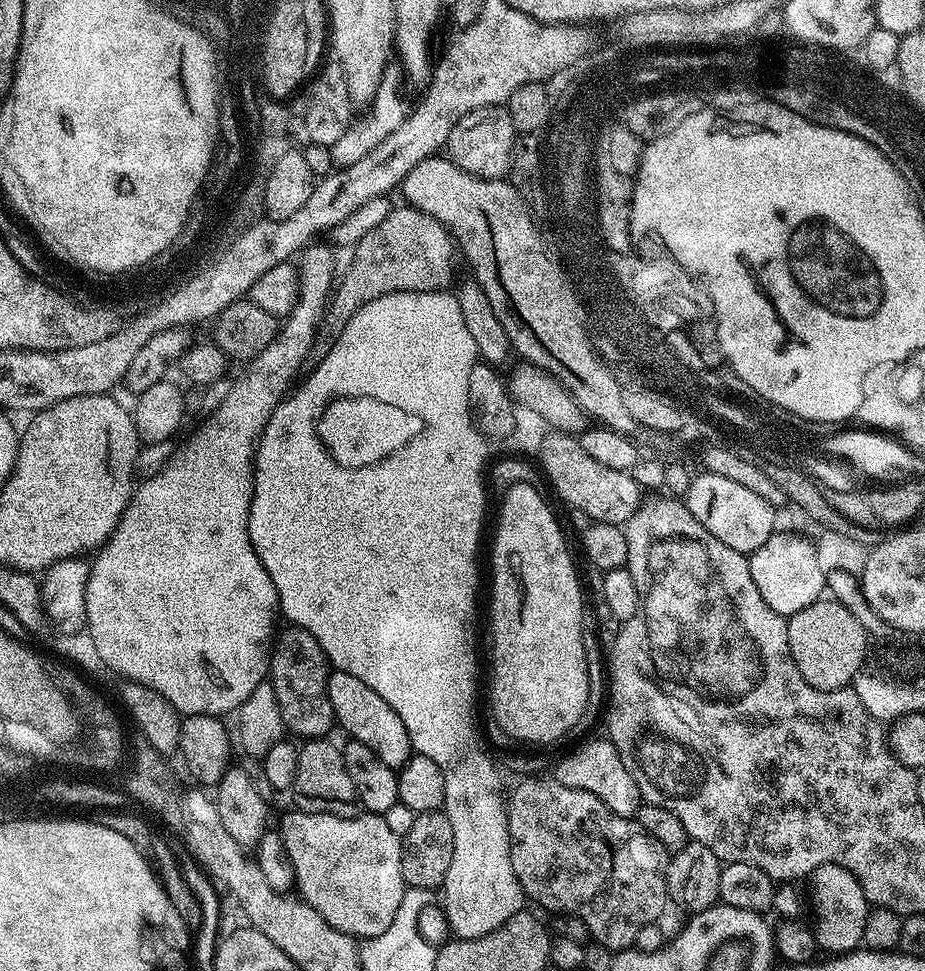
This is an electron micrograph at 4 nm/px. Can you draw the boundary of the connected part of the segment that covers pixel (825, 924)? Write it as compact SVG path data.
M837 864L818 866L810 877L812 883L812 916L816 919L814 933L819 951L824 954L855 952L864 942L866 918L870 905L858 878Z

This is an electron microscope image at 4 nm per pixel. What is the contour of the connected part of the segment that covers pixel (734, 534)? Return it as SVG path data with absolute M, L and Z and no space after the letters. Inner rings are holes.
M707 470L702 474L693 475L688 483L686 503L690 514L718 538L718 542L726 542L730 550L738 550L745 554L751 554L764 545L777 531L777 509L768 504L758 494L754 494L747 486L734 482L731 478L722 478L722 474L714 474Z

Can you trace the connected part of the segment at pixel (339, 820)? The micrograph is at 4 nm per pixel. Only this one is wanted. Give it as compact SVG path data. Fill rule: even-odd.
M291 810L280 820L278 831L284 839L286 854L296 875L295 891L311 908L318 910L330 926L342 930L353 938L367 938L382 934L394 914L398 914L398 902L402 902L406 887L402 878L402 838L386 826L383 815L357 814L331 816Z

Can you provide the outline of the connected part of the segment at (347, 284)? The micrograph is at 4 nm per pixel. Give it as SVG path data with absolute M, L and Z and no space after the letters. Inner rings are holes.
M403 206L404 208L398 208L392 211L389 216L384 216L360 241L356 244L356 249L352 252L352 261L348 264L348 269L343 269L342 275L339 277L338 283L335 285L334 290L340 293L340 301L344 303L345 306L355 306L356 308L361 308L366 306L366 302L374 302L374 298L382 298L386 294L394 294L395 292L438 292L441 290L451 289L453 286L451 276L452 276L452 248L454 252L454 240L450 235L447 228L443 224L439 224L433 216L426 214L425 212L420 212L416 208L411 206Z

